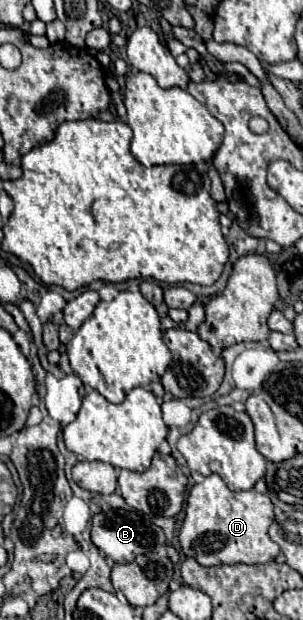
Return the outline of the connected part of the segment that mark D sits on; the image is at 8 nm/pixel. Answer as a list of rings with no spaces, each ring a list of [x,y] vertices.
[[[209,475],[189,493],[185,519],[179,529],[181,551],[185,557],[191,557],[205,567],[273,561],[279,555],[279,545],[267,535],[273,517],[273,503],[267,495],[261,495],[255,489],[231,491],[219,475]]]

